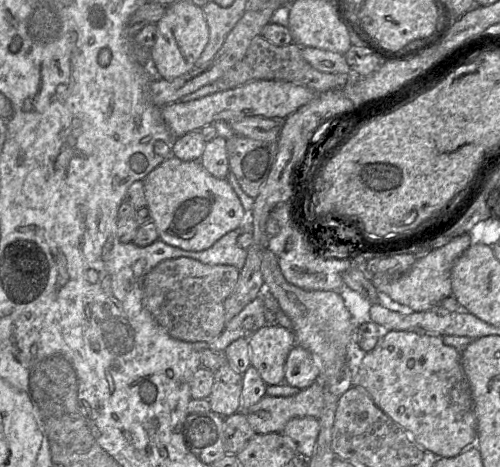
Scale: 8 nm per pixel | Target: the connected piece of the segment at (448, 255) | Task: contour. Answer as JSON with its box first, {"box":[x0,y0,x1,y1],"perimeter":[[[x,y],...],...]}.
{"box":[372,234,472,312],"perimeter":[[[469,234],[454,238],[449,243],[419,258],[405,273],[394,281],[381,281],[373,277],[372,284],[378,293],[387,294],[392,300],[408,306],[414,312],[438,309],[440,302],[452,295],[451,270],[455,261],[472,245]]]}

